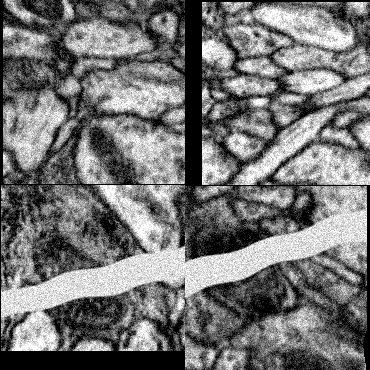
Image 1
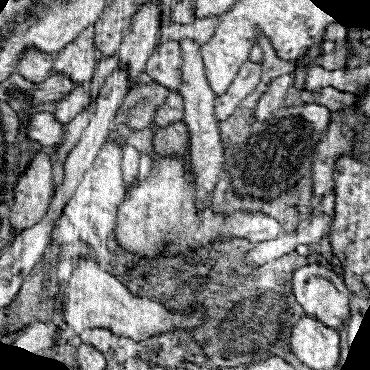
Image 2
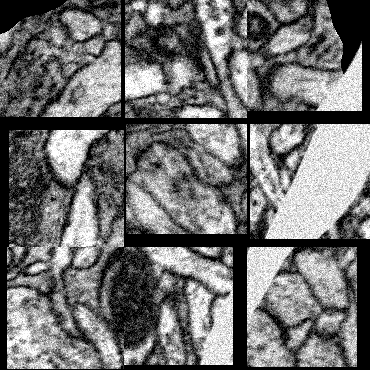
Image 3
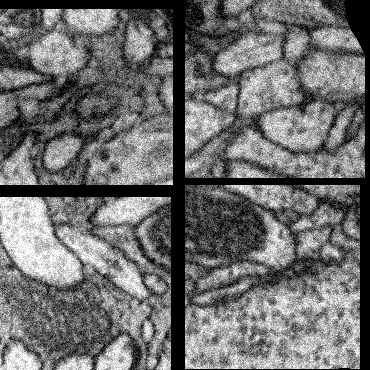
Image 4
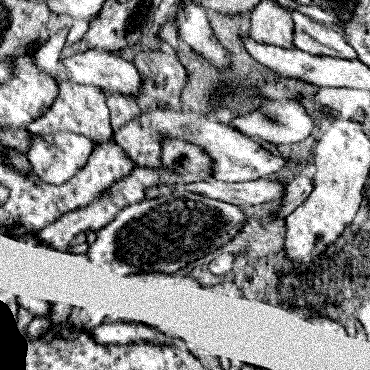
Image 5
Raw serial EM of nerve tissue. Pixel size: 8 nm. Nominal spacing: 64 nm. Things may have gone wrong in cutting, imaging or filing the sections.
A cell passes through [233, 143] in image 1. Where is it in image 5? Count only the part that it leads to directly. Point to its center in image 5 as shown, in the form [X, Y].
[120, 110]

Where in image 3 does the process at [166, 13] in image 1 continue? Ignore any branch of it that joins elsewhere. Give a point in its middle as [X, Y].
[291, 135]

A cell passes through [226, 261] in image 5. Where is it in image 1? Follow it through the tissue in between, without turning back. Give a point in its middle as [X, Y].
[136, 172]

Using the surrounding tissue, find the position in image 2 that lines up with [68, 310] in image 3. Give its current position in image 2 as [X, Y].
[322, 206]

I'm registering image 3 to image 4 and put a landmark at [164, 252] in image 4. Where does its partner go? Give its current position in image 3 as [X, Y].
[112, 259]

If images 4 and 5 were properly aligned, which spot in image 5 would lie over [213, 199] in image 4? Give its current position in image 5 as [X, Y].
[148, 211]

